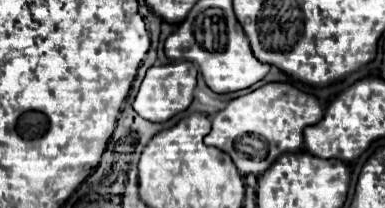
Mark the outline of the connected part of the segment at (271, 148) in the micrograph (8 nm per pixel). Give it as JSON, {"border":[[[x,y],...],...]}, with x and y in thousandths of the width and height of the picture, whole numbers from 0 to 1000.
{"border":[[[704,394],[600,481],[584,529],[564,538],[553,615],[532,654],[532,692],[590,731],[626,846],[683,837],[730,740],[777,721],[787,692],[787,615],[829,587],[834,567],[839,519],[818,462],[782,442],[756,404]]]}

